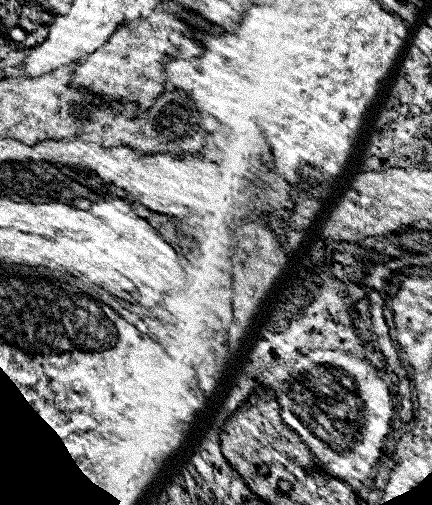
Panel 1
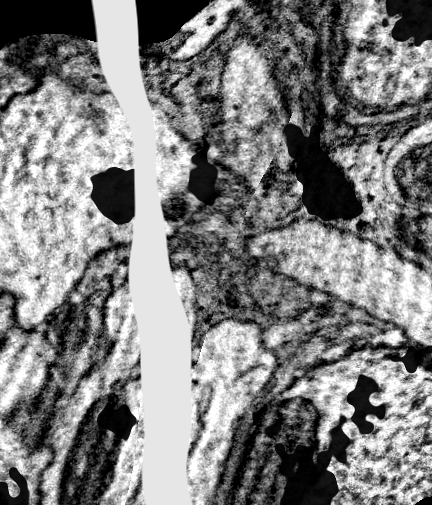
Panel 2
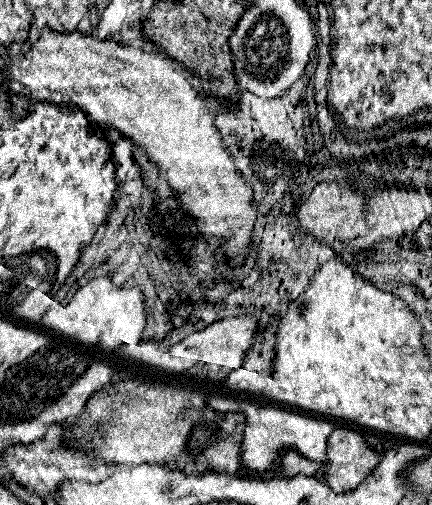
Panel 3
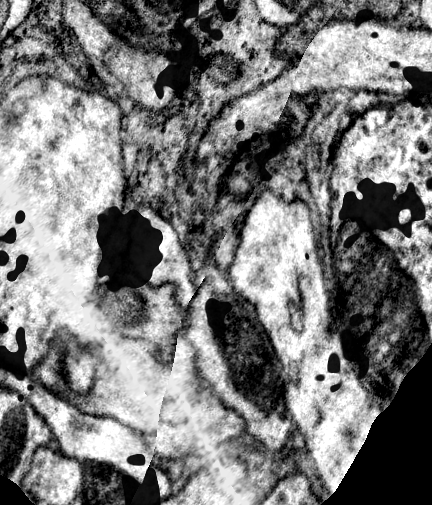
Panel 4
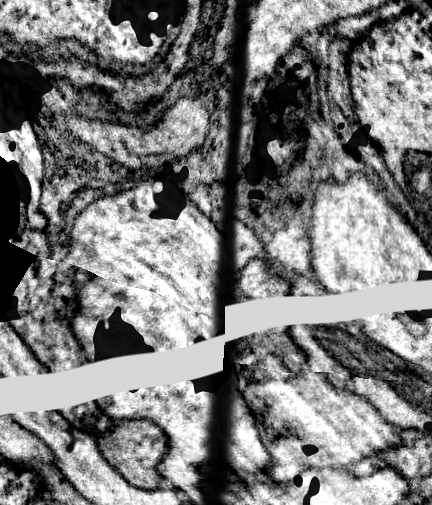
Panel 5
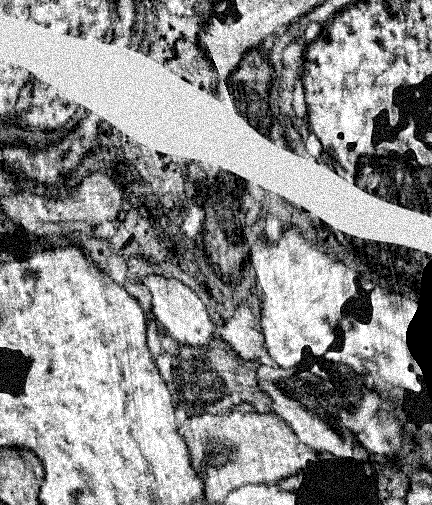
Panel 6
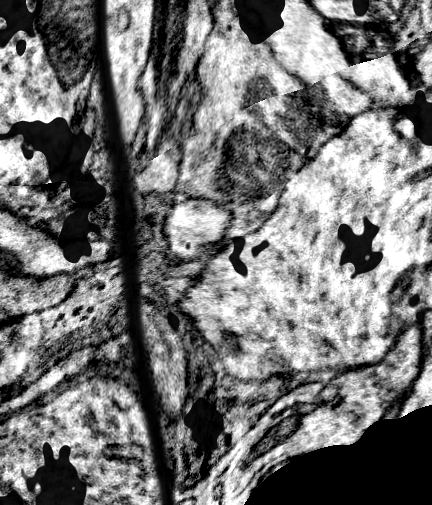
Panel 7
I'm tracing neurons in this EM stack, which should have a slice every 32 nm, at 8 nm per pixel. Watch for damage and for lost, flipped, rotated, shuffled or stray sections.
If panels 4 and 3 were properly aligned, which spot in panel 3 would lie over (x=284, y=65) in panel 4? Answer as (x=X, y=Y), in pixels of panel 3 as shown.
(x=220, y=124)

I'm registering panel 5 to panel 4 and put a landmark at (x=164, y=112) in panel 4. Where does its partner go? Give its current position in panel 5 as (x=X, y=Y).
(x=206, y=135)

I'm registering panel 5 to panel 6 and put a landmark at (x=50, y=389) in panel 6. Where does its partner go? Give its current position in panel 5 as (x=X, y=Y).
(x=190, y=319)

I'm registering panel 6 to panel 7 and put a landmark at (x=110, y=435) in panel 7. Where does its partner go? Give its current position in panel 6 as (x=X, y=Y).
(x=46, y=91)

